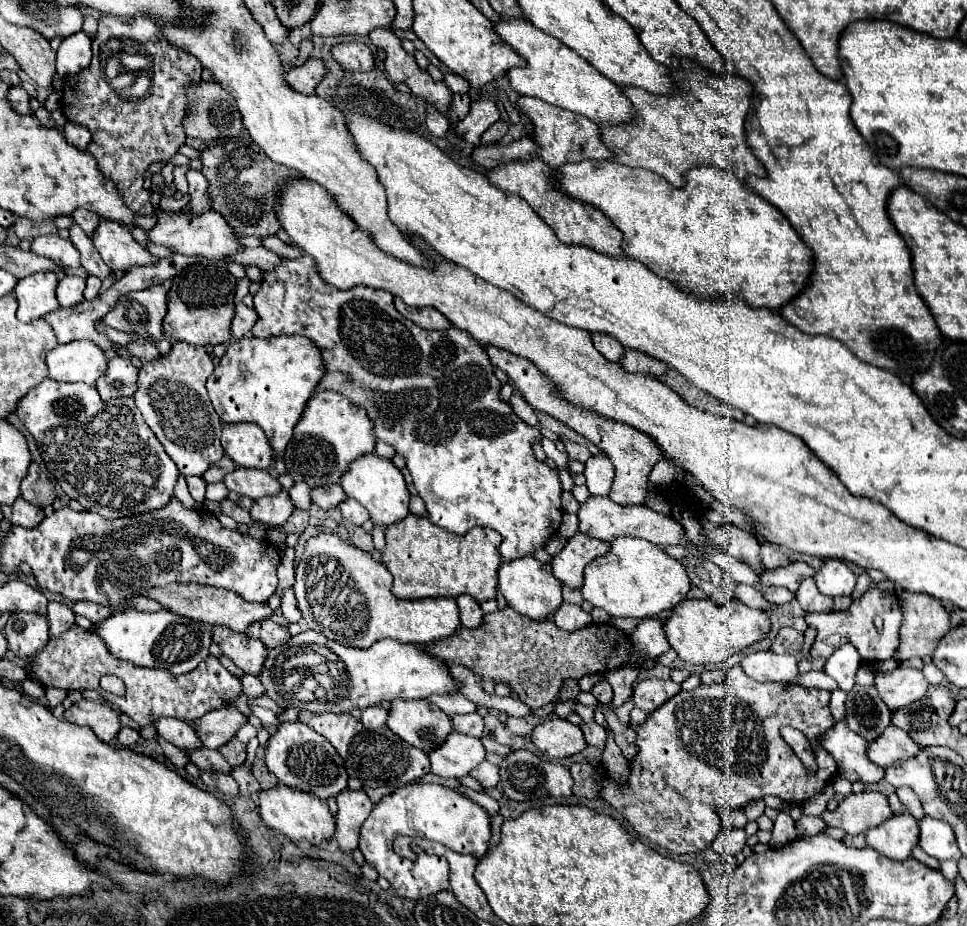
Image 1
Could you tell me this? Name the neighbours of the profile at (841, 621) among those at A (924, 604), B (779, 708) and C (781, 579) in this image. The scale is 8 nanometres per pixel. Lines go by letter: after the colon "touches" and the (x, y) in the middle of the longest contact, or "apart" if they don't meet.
A: touches (900, 624)
B: apart
C: apart

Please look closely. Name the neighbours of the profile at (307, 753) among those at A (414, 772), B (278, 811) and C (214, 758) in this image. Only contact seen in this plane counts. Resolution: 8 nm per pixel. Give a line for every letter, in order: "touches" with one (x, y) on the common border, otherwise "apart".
A: touches (329, 743)
B: touches (303, 791)
C: apart

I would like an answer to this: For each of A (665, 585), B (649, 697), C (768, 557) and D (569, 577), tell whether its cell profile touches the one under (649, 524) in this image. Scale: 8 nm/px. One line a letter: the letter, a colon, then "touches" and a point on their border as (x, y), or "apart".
A: touches (639, 537)
B: apart
C: apart
D: touches (593, 537)

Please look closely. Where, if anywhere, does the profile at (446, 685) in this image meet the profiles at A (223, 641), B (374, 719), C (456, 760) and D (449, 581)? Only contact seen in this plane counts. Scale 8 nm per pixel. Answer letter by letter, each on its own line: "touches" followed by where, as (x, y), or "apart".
A: touches (263, 661)
B: touches (370, 705)
C: apart
D: apart

